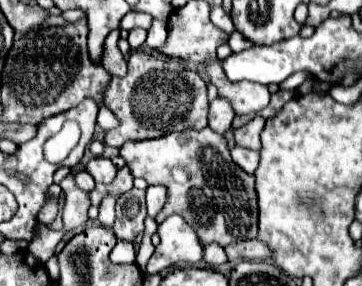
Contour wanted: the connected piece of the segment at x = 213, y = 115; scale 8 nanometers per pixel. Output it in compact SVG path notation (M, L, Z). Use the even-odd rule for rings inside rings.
M217 96L211 102L211 106L209 106L209 126L215 132L225 134L227 128L231 126L231 122L233 122L233 116L235 116L235 112L233 112L233 108L231 108L231 104L229 104L227 98Z

